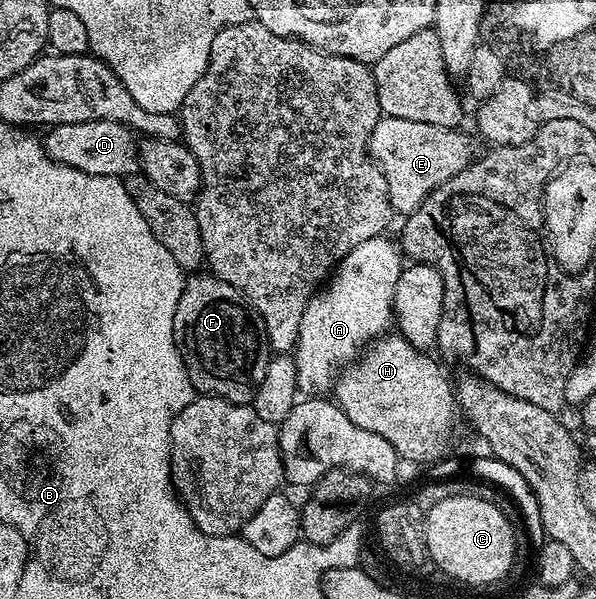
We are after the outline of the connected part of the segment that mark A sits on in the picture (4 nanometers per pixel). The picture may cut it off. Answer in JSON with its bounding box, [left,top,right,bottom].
[293,236,404,395]

